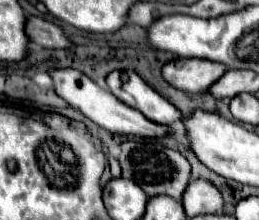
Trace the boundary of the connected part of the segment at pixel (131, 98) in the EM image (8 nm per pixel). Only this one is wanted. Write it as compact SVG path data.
M133 70L111 72L107 76L107 86L115 98L143 112L149 120L157 124L173 124L185 118L171 102L167 102L161 94L149 88Z

